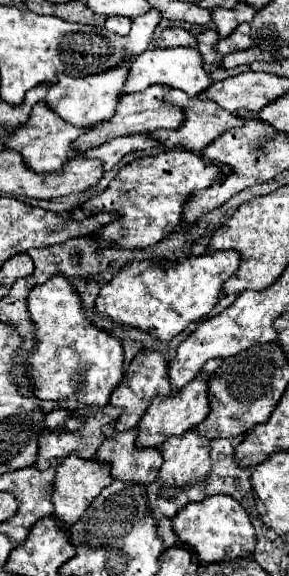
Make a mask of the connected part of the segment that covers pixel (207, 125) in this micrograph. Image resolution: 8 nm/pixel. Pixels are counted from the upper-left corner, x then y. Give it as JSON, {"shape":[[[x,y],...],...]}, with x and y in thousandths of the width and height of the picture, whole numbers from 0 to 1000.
{"shape":[[[592,156],[578,174],[619,181],[640,194],[640,212],[626,222],[612,226],[550,226],[550,229],[529,229],[529,240],[550,243],[557,250],[571,250],[585,260],[592,257],[640,257],[640,253],[716,253],[730,250],[744,240],[758,240],[758,233],[772,233],[779,226],[799,226],[813,219],[841,219],[841,205],[813,194],[792,194],[792,191],[772,191],[765,184],[751,184],[744,177],[730,174],[689,174],[689,170],[654,170],[640,160],[626,156]]]}

